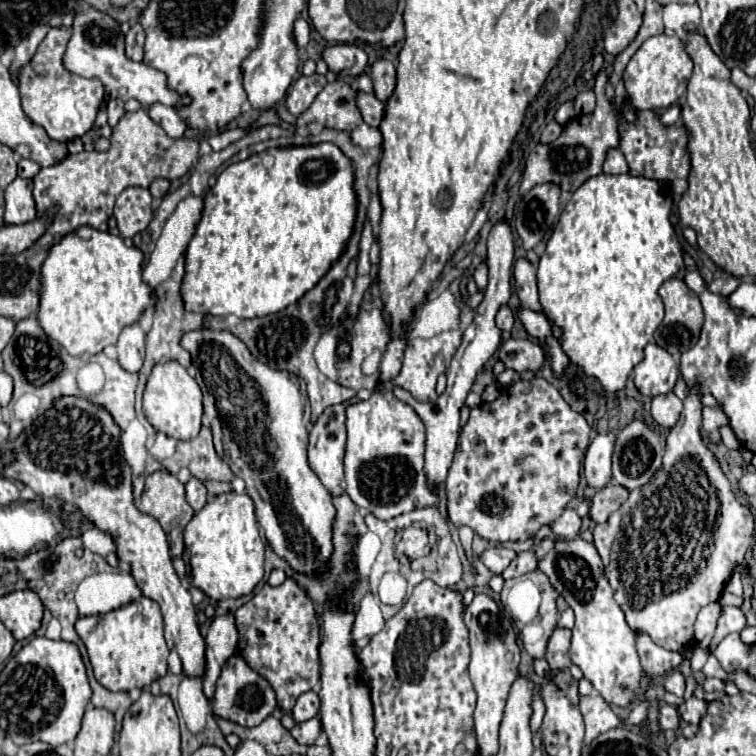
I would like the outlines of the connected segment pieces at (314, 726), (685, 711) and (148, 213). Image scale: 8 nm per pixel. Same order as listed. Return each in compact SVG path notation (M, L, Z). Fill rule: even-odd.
M312 718L312 720L306 720L306 722L302 722L302 724L296 724L292 730L290 730L290 734L294 736L294 740L298 742L298 744L314 744L314 740L316 740L316 736L320 734L320 730L322 730L322 724L320 724L320 720L318 718Z
M690 698L690 700L684 700L678 710L680 710L680 718L688 724L698 724L700 718L706 714L706 706L708 702L706 700L698 700L698 698Z
M126 188L114 206L114 218L118 222L118 230L122 238L132 238L138 232L148 228L152 220L152 194L146 188Z

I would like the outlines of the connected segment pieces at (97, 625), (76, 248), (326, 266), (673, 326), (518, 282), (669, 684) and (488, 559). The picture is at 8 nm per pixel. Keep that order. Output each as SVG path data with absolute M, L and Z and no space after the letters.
M142 596L104 616L84 616L76 622L76 632L86 644L96 680L112 692L148 688L168 672L170 650L164 642L164 618L150 598Z
M84 226L64 236L56 246L52 246L42 266L44 290L38 308L38 322L42 330L50 338L60 342L72 356L98 354L106 346L116 344L120 332L126 326L140 322L142 312L146 308L156 306L154 288L142 280L142 262L144 262L144 254L138 248L126 246L120 236L114 236L110 232L100 232Z
M330 142L314 146L272 148L230 164L204 196L202 220L186 248L184 308L190 312L258 318L280 312L312 290L342 256L354 232L358 196L352 160Z
M670 278L666 280L660 290L658 290L662 302L664 302L664 320L662 324L658 326L658 330L654 332L654 342L668 350L676 360L680 360L680 356L684 352L688 352L700 338L700 330L702 330L702 324L704 324L704 314L702 314L702 304L700 304L700 298L684 284L684 280L678 280L678 278Z
M518 258L514 262L514 286L516 286L520 302L526 308L540 310L538 290L536 290L536 270L526 258Z
M680 670L668 672L664 676L664 688L668 692L672 692L672 694L676 694L676 696L682 698L682 694L684 694L684 676L682 676L682 672Z
M492 546L492 548L486 548L482 554L480 554L480 562L490 568L494 574L502 574L504 566L514 558L514 550L506 550L502 546Z

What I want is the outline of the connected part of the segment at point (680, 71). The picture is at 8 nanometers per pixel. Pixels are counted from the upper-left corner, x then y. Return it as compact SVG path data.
M658 34L648 38L638 52L630 58L626 70L624 70L624 86L628 100L634 110L666 110L672 104L676 104L686 90L686 82L692 74L692 60L684 52L684 44L678 36L666 36Z

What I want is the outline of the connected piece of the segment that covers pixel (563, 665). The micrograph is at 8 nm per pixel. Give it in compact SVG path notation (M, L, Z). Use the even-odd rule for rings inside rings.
M556 626L546 646L546 660L554 672L568 670L572 666L568 650L570 650L570 630Z

